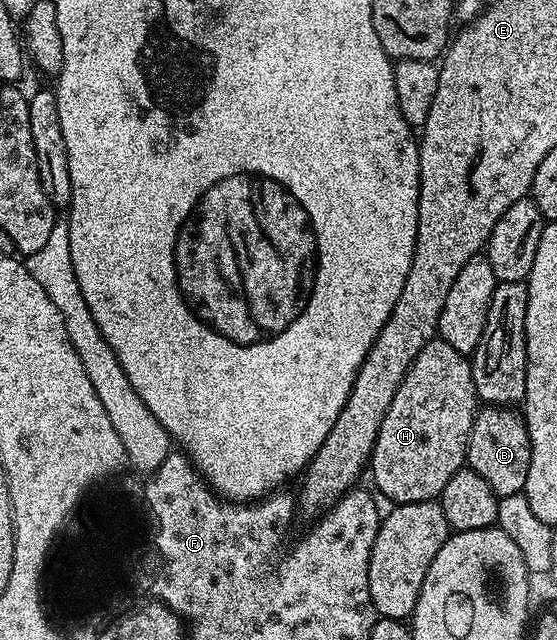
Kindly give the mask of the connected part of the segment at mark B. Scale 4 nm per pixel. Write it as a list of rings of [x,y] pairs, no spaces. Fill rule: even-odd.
[[[483,405],[474,415],[465,465],[475,470],[499,499],[523,493],[530,467],[530,433],[525,417],[508,406]]]

